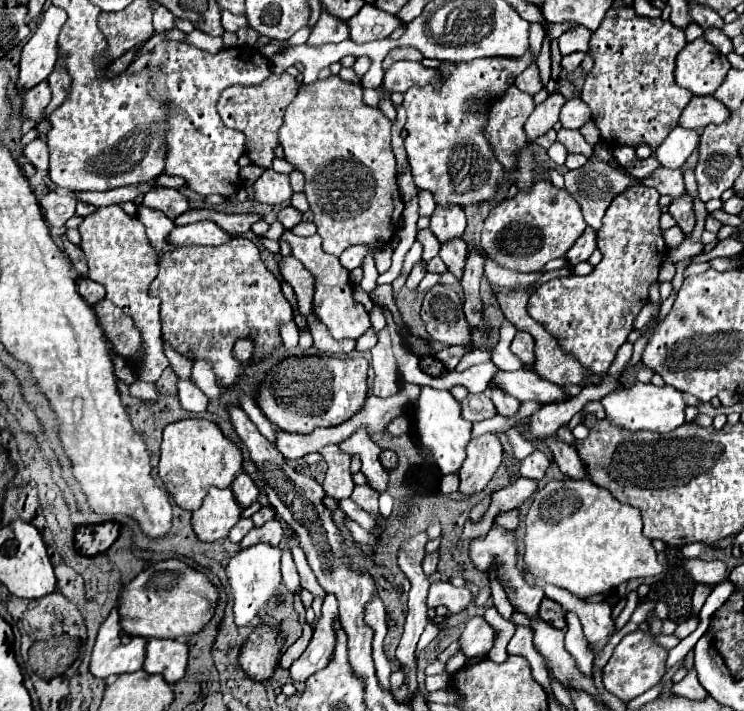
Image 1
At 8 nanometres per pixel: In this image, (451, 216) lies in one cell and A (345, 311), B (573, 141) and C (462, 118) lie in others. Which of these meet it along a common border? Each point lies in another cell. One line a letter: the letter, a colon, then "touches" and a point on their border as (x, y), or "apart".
A: apart
B: apart
C: touches (450, 206)

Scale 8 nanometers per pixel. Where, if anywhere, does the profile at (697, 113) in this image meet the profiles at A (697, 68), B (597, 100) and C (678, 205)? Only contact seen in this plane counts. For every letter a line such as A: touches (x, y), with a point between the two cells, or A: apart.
A: touches (703, 95)
B: touches (682, 110)
C: apart

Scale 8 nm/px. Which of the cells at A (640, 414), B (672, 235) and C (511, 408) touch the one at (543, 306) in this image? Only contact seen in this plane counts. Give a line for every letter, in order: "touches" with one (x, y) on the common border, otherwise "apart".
A: apart
B: touches (664, 240)
C: apart

